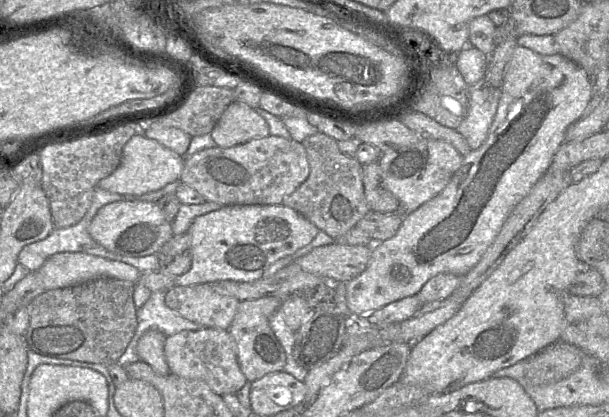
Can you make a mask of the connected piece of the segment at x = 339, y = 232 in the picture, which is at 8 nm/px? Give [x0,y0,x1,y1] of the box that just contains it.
[282,133,370,239]

